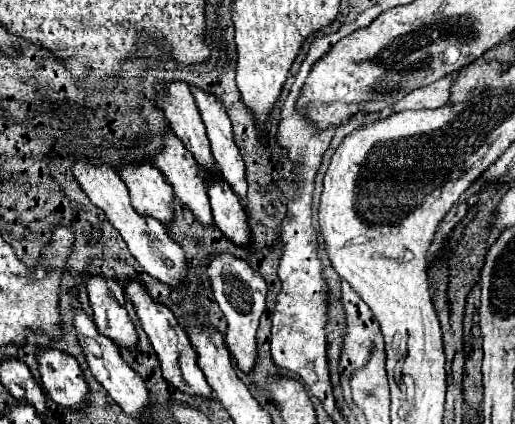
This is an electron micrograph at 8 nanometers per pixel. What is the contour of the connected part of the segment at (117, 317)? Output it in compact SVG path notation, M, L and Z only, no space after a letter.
M87 278L87 286L99 334L113 340L119 348L135 350L139 336L125 310L124 289L117 282L107 282L107 278Z

